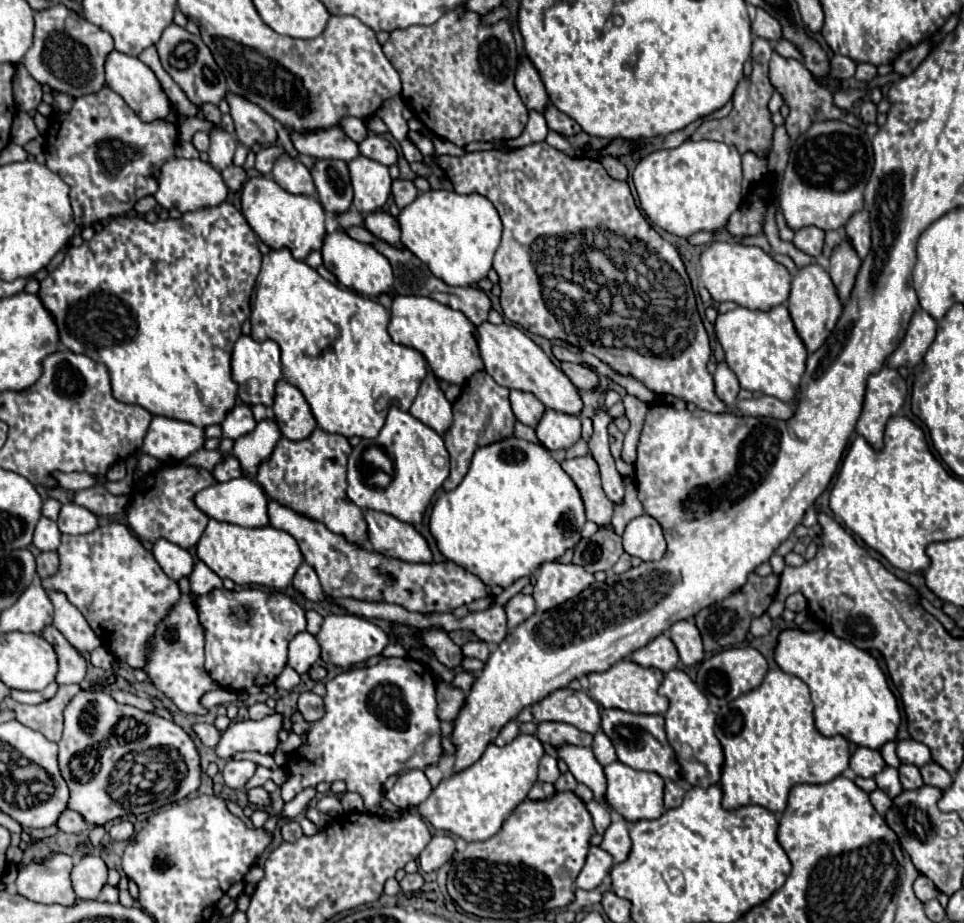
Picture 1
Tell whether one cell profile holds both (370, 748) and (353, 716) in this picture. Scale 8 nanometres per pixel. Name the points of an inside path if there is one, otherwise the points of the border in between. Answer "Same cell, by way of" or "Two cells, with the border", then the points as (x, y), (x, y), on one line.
Same cell, by way of (368, 729)

